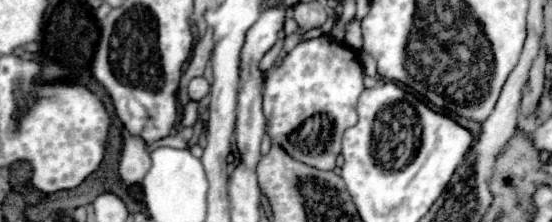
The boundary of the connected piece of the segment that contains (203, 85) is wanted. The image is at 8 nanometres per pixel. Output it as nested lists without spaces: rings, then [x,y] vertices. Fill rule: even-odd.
[[[203,76],[193,78],[189,82],[189,88],[187,90],[189,90],[189,98],[191,100],[201,100],[201,98],[205,98],[209,94],[209,82]]]

